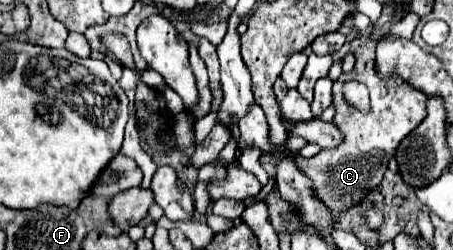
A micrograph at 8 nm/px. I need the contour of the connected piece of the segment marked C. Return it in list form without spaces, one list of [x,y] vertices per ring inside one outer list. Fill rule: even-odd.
[[[369,40],[365,44],[359,44],[355,48],[357,64],[349,74],[341,74],[339,80],[333,84],[333,106],[335,106],[335,126],[343,134],[343,142],[335,148],[321,150],[313,158],[303,158],[301,154],[295,154],[293,160],[297,168],[313,180],[315,196],[331,210],[333,218],[339,218],[341,212],[357,206],[363,202],[363,198],[379,186],[383,180],[383,174],[387,170],[387,162],[395,156],[397,146],[401,140],[425,118],[425,102],[427,96],[413,86],[405,84],[403,80],[381,80],[375,74],[375,40]],[[347,80],[359,80],[369,86],[371,94],[371,114],[363,116],[357,110],[349,108],[343,102],[341,86]]]

